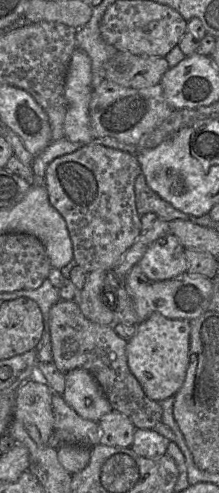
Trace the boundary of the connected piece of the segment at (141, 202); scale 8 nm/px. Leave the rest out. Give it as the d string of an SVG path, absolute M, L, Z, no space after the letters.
M142 173L136 177L134 187L136 209L140 216L151 212L167 222L174 219L190 221L190 215L178 210L151 190Z

